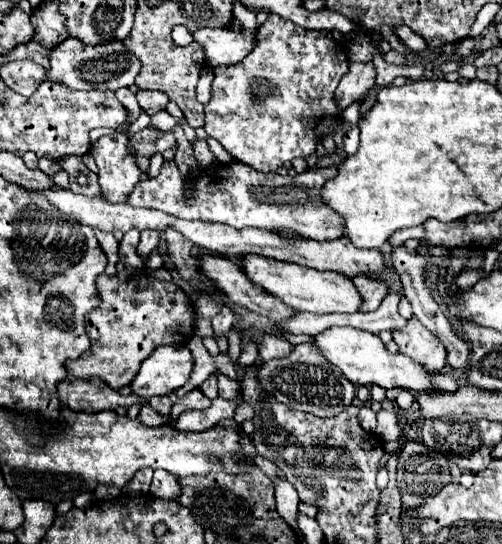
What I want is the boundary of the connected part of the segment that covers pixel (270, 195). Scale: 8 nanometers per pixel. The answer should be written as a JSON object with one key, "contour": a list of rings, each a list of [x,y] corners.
{"contour":[[[165,162],[161,174],[151,180],[143,180],[135,186],[129,196],[131,206],[139,208],[157,208],[185,220],[205,220],[219,222],[231,228],[263,228],[263,230],[281,230],[289,228],[299,232],[305,238],[313,240],[335,240],[345,234],[345,224],[323,200],[321,188],[325,180],[337,174],[337,166],[313,168],[297,176],[279,176],[279,174],[261,174],[241,162],[237,164],[217,164],[209,170],[203,170],[201,178],[189,182],[175,162]]]}

